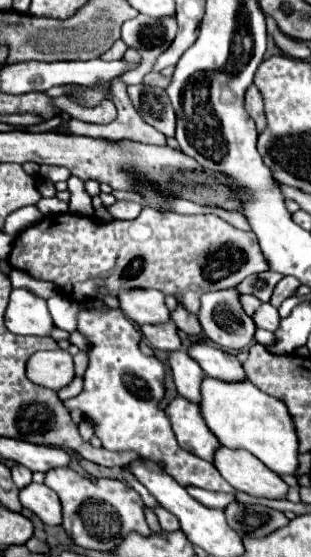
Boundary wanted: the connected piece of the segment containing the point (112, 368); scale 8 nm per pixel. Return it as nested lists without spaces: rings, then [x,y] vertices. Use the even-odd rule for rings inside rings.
[[[83,308],[77,316],[77,330],[89,340],[89,368],[83,376],[83,392],[67,400],[65,406],[70,412],[79,409],[95,420],[95,434],[101,438],[103,448],[119,452],[135,450],[141,458],[157,462],[181,486],[195,486],[213,492],[235,492],[211,462],[197,458],[177,444],[169,418],[157,406],[165,396],[163,364],[155,356],[145,356],[139,350],[141,332],[129,318],[125,318],[123,310]]]

